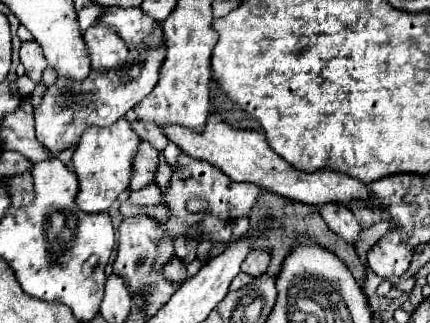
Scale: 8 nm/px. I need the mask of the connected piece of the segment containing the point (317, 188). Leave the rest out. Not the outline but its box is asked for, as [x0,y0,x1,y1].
[163,114,379,208]

